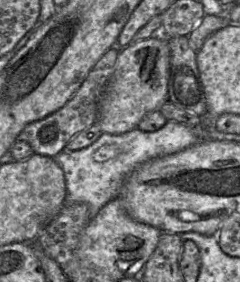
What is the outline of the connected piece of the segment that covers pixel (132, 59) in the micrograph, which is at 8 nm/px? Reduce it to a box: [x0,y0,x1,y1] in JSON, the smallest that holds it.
[97,34,170,135]

